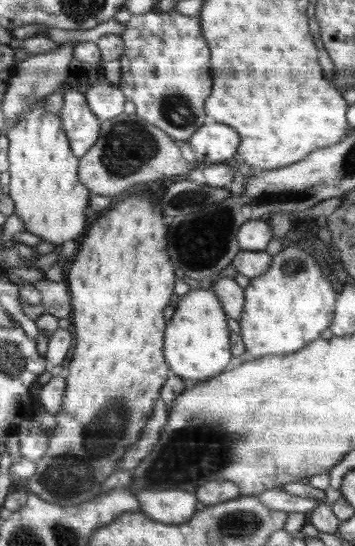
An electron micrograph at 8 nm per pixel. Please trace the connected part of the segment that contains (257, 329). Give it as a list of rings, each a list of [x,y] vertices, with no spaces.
[[[283,246],[277,255],[272,256],[270,268],[262,276],[250,279],[250,283],[243,290],[244,309],[240,315],[240,337],[245,353],[252,358],[299,353],[299,350],[310,345],[310,342],[320,339],[322,332],[330,329],[333,322],[337,293],[333,290],[330,280],[322,275],[314,255],[302,246]]]

